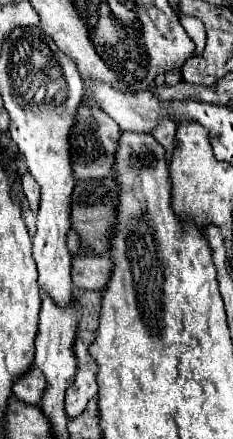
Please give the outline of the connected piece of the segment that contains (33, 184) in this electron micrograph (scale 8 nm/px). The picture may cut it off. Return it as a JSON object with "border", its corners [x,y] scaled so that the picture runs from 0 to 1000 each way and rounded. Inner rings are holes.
{"border":[[[107,394],[99,408],[90,408],[90,417],[99,417],[107,449],[116,449],[124,467],[133,467],[133,481],[159,485],[159,476],[167,476],[167,417],[133,403],[133,394]]]}

